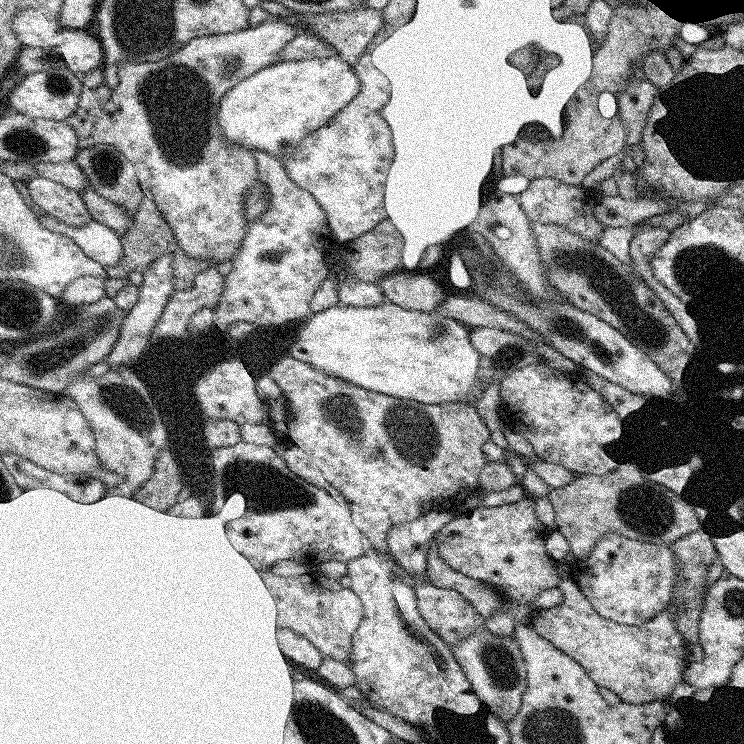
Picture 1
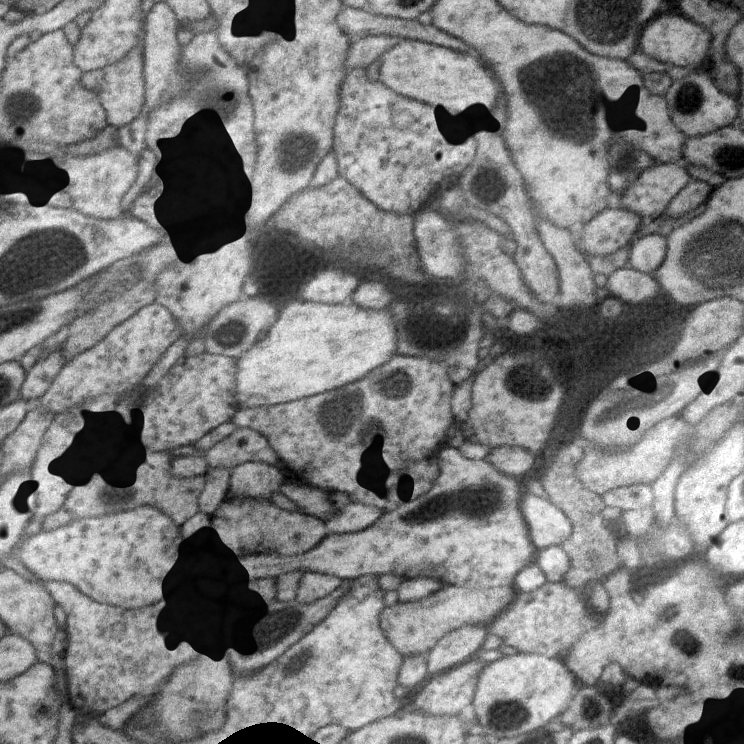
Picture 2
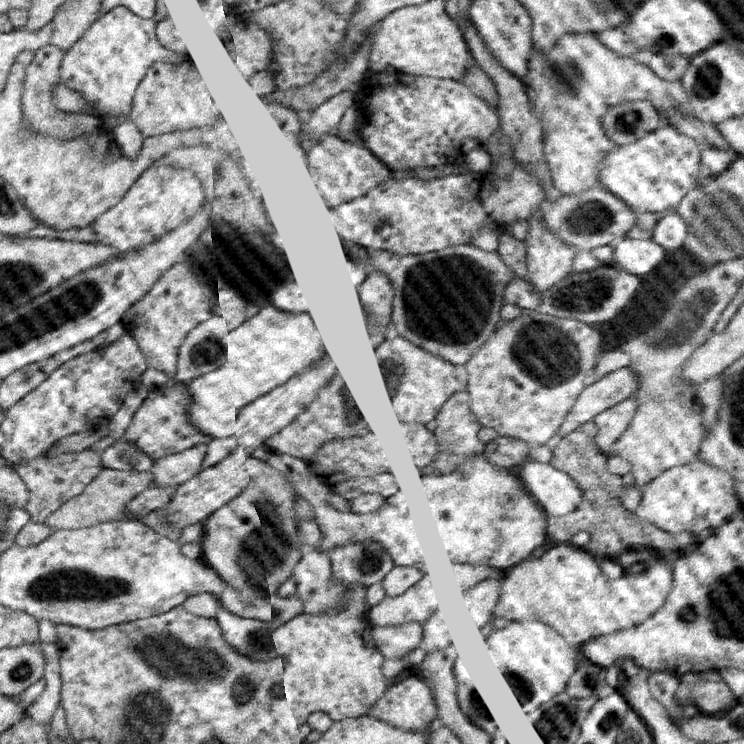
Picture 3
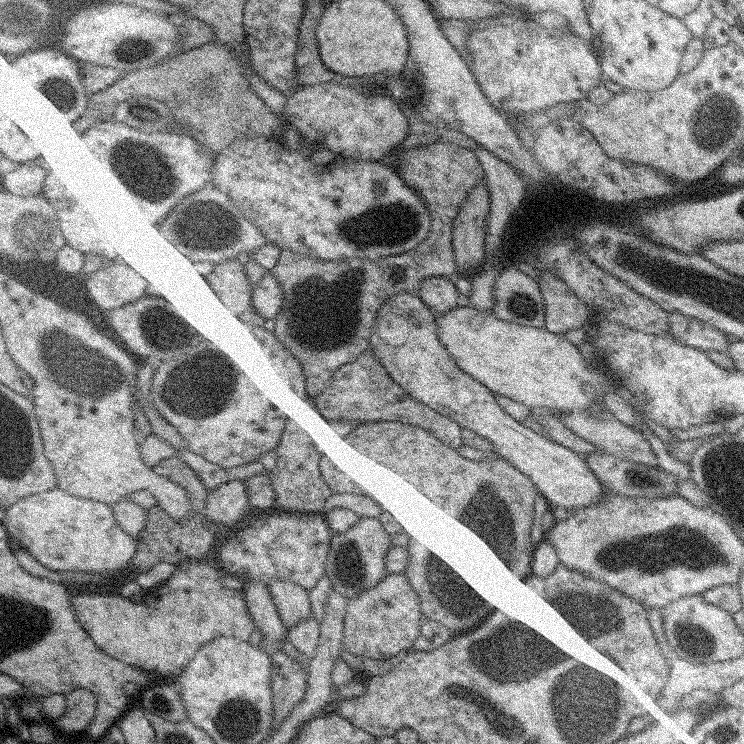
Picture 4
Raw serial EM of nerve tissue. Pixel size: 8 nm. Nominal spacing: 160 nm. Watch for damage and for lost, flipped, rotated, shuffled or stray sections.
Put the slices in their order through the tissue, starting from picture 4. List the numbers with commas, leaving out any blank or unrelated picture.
4, 3, 2, 1

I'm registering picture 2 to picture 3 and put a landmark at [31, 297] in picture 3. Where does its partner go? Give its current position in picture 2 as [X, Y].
[63, 268]

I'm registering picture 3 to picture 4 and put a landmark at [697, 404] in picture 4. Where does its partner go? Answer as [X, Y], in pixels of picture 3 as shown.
[30, 448]

